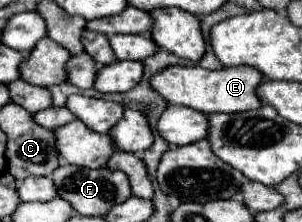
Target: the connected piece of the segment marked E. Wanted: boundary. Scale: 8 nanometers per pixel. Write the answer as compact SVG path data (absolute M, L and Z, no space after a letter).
M166 67L152 77L152 87L170 103L190 109L230 109L228 113L240 113L258 109L262 103L256 95L256 87L264 81L264 75L252 67L224 67L208 71L202 67Z

